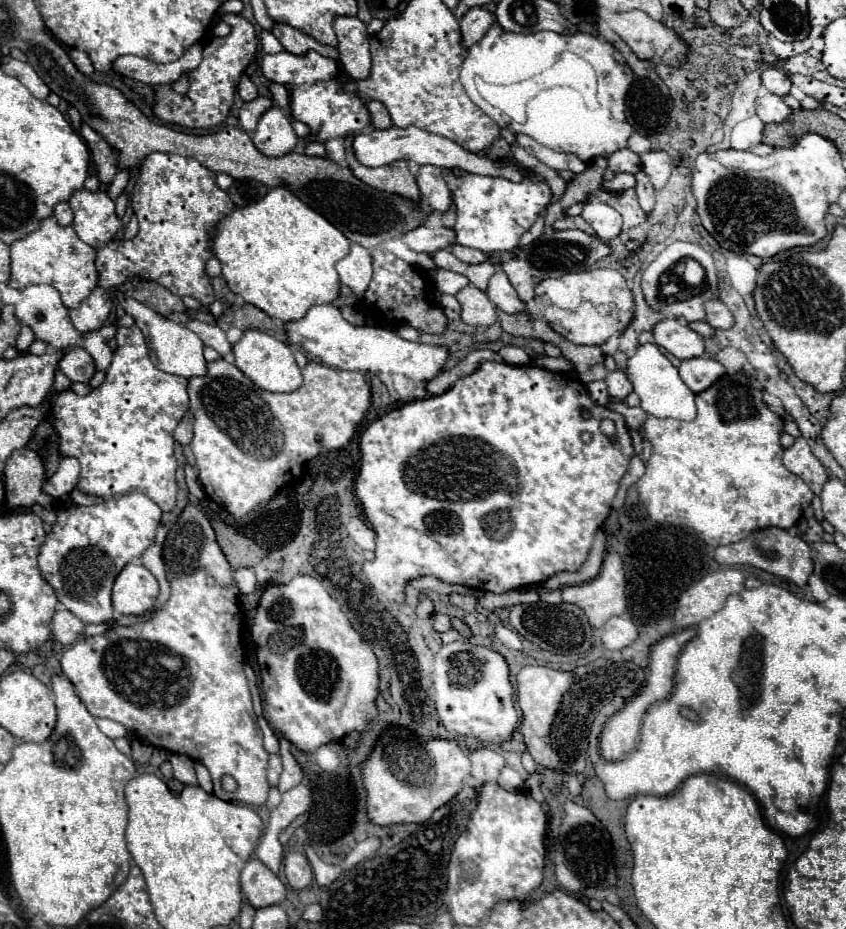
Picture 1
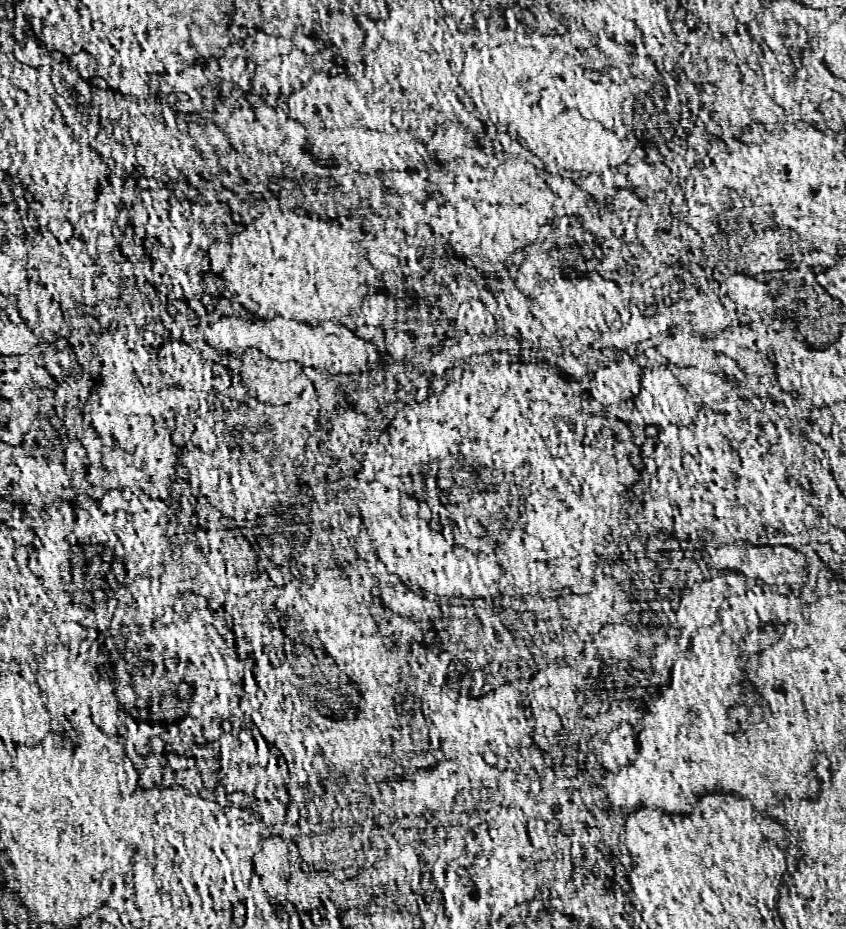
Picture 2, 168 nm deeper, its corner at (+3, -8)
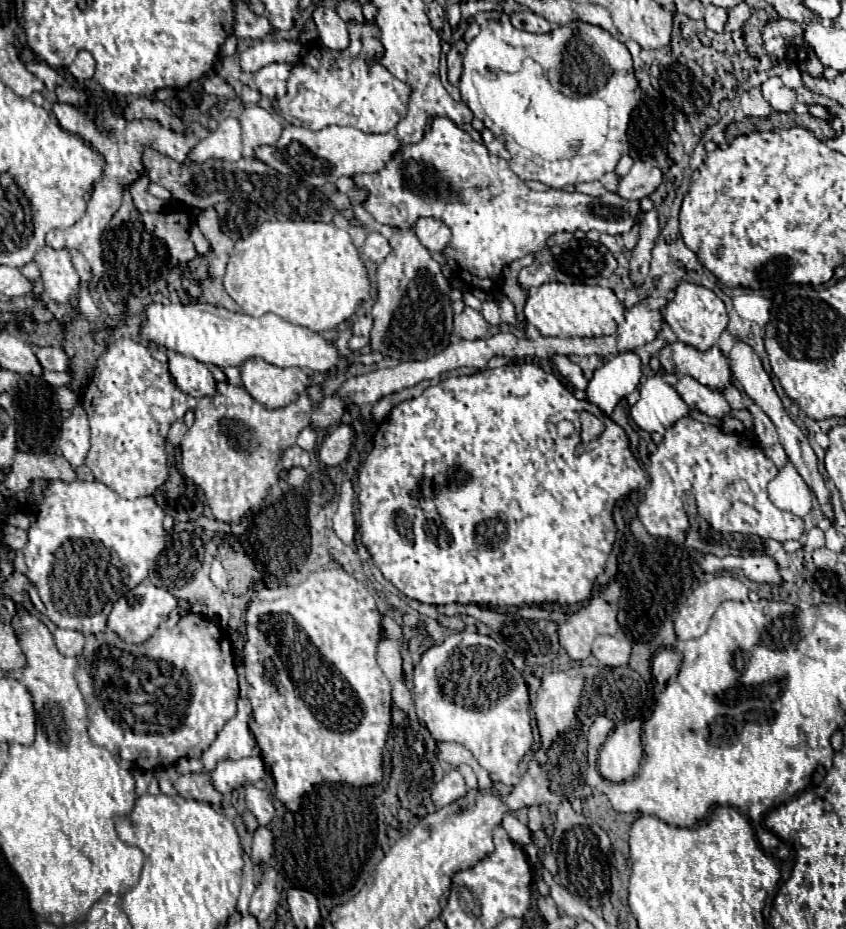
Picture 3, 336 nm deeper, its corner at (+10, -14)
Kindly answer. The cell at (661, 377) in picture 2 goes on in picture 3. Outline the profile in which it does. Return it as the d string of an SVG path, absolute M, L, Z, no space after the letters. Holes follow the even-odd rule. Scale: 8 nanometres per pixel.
M660 375L646 377L646 381L638 387L638 393L640 399L630 409L630 417L640 429L648 433L656 431L662 435L666 427L690 415L686 401L672 385L664 383Z

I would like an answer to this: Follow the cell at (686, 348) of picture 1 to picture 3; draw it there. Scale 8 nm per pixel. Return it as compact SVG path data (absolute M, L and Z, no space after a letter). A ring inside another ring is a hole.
M676 341L664 345L658 355L662 367L668 373L682 375L682 377L690 375L714 391L720 391L732 383L728 361L718 347L700 351L692 345Z

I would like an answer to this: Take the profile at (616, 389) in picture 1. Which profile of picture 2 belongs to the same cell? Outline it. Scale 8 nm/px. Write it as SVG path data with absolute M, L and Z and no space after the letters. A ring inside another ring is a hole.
M615 361L615 363L611 363L605 369L599 369L595 373L595 385L593 385L591 393L593 393L597 403L607 407L607 405L635 397L639 393L639 389L641 389L641 369L639 369L639 365L633 363L633 361Z

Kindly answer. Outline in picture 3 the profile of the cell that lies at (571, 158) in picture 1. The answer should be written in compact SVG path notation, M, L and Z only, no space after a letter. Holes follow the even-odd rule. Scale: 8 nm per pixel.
M484 129L482 139L484 139L484 145L488 147L488 151L490 151L490 153L494 153L494 155L498 155L498 157L502 157L502 159L506 159L506 161L510 161L510 153L506 151L504 143L502 143L502 141L498 141L498 139L488 131L488 129Z

